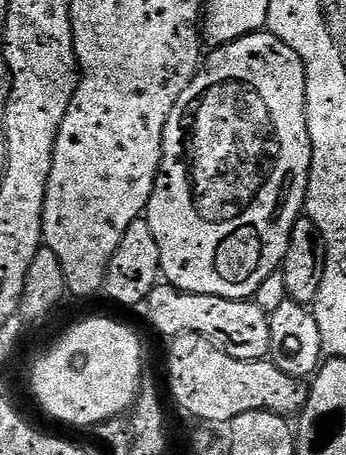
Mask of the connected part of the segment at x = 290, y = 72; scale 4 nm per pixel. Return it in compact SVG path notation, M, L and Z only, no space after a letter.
M257 32L245 35L226 46L211 49L198 75L190 81L188 88L184 88L180 100L176 100L164 124L162 159L158 165L152 196L144 211L146 222L152 228L152 236L156 236L156 248L160 248L161 277L169 285L184 292L211 294L221 298L253 299L256 288L260 288L260 284L264 284L264 280L268 280L268 276L275 274L281 267L288 252L292 228L296 220L303 217L313 151L306 119L306 69L300 56L292 52L292 48L288 48L288 44L284 44L284 40L274 34Z

